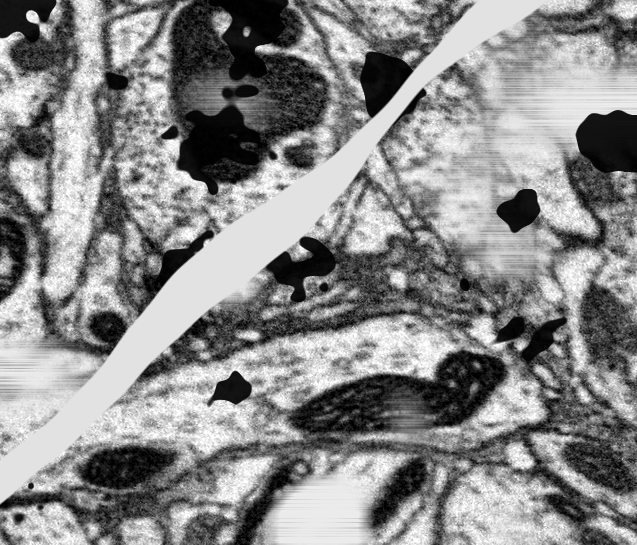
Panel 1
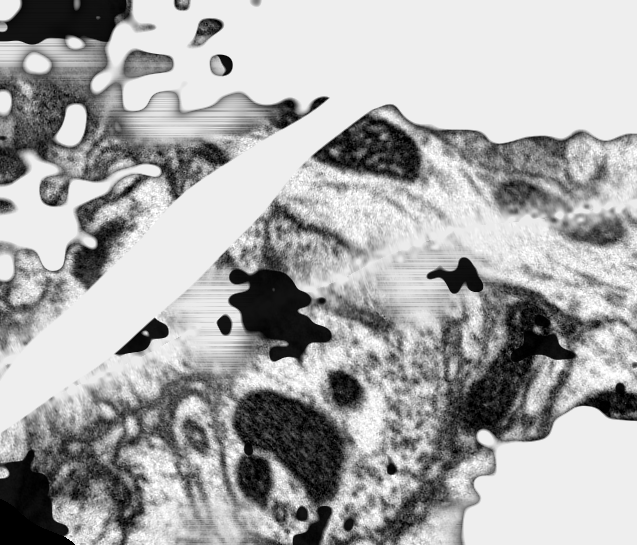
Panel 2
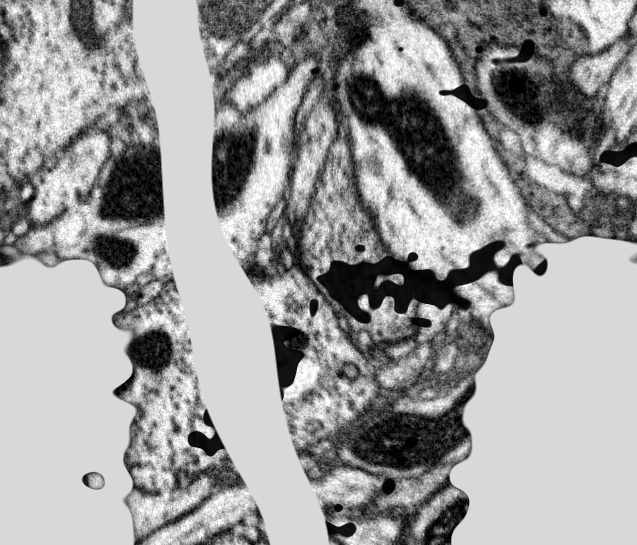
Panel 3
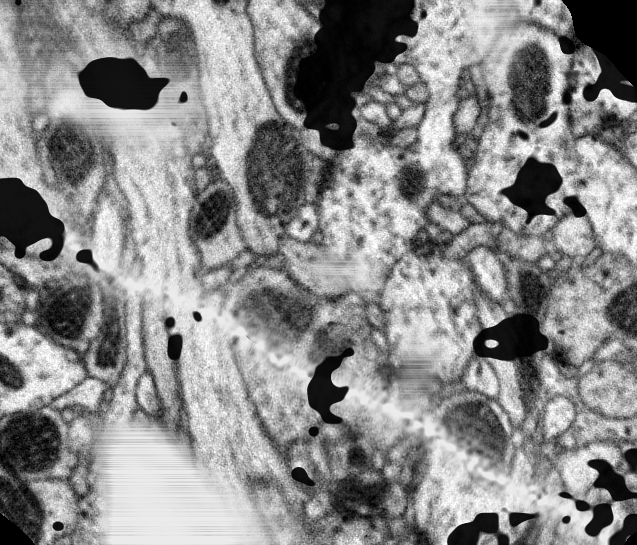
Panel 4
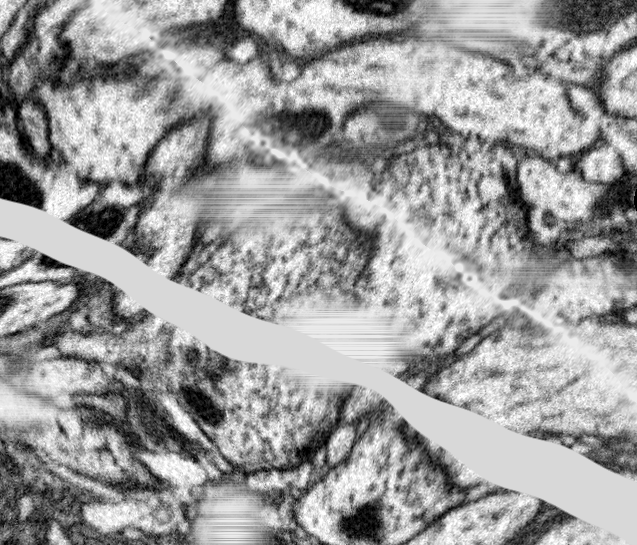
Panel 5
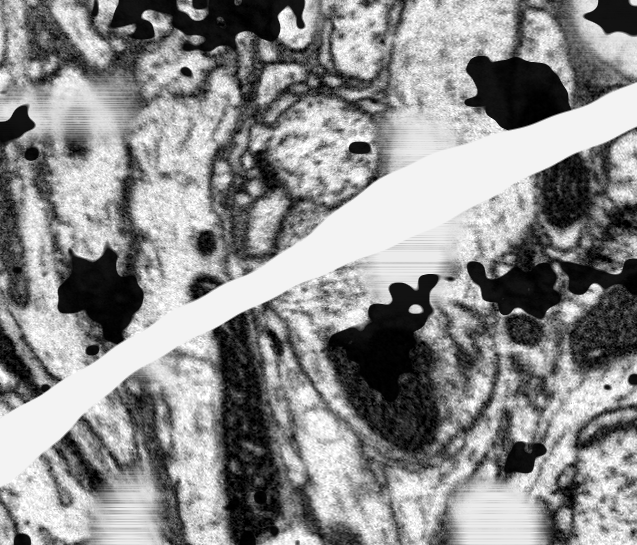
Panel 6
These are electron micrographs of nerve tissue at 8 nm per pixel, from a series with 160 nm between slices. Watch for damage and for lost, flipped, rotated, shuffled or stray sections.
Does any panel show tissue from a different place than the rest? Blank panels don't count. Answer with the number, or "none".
4

